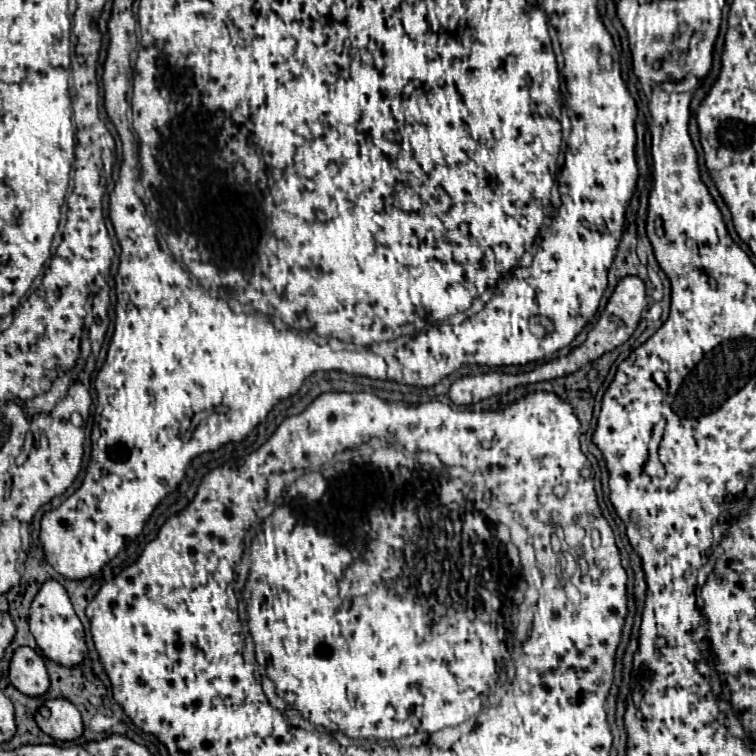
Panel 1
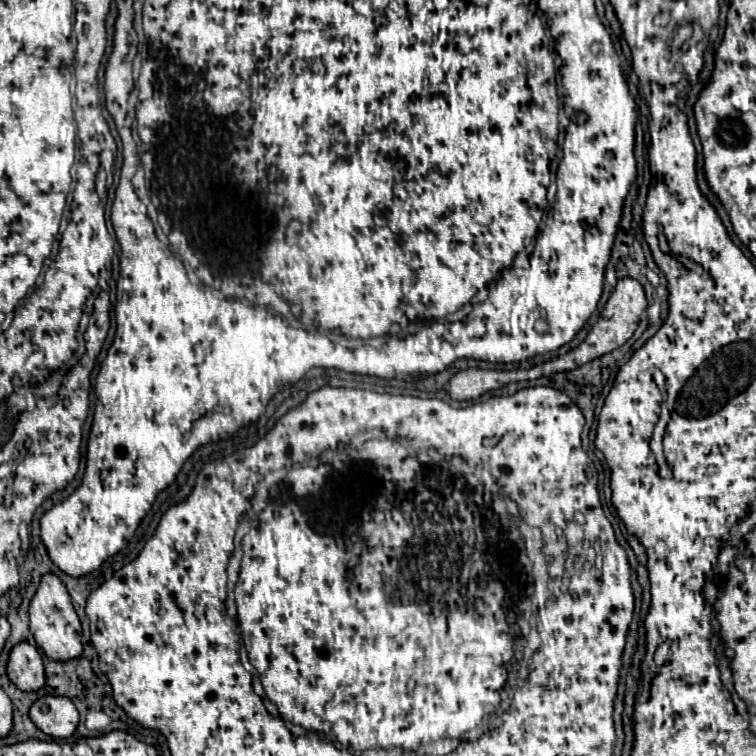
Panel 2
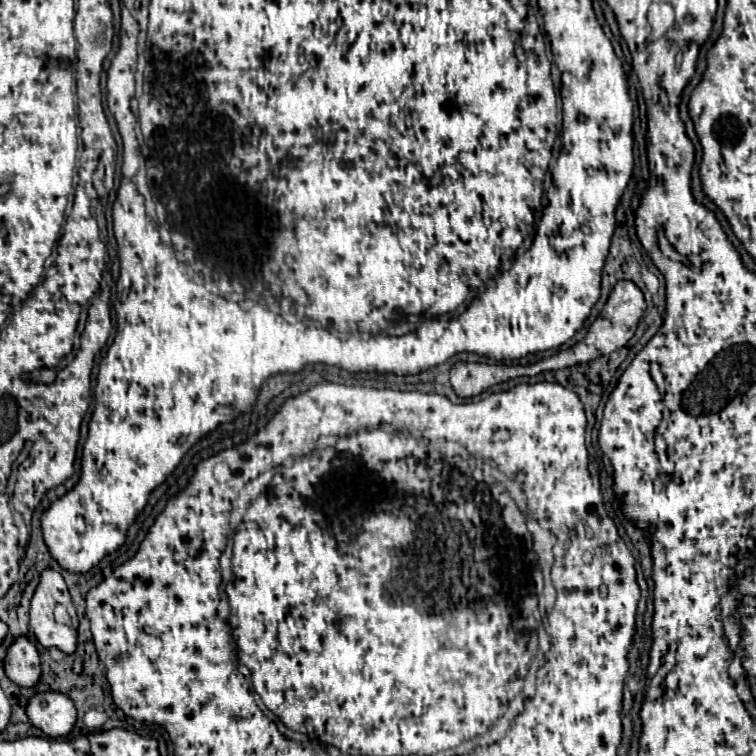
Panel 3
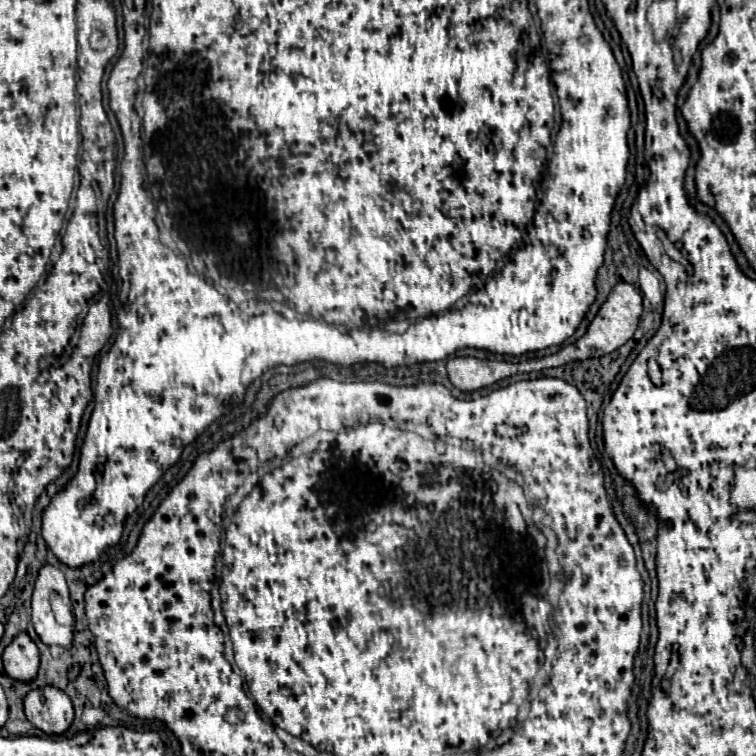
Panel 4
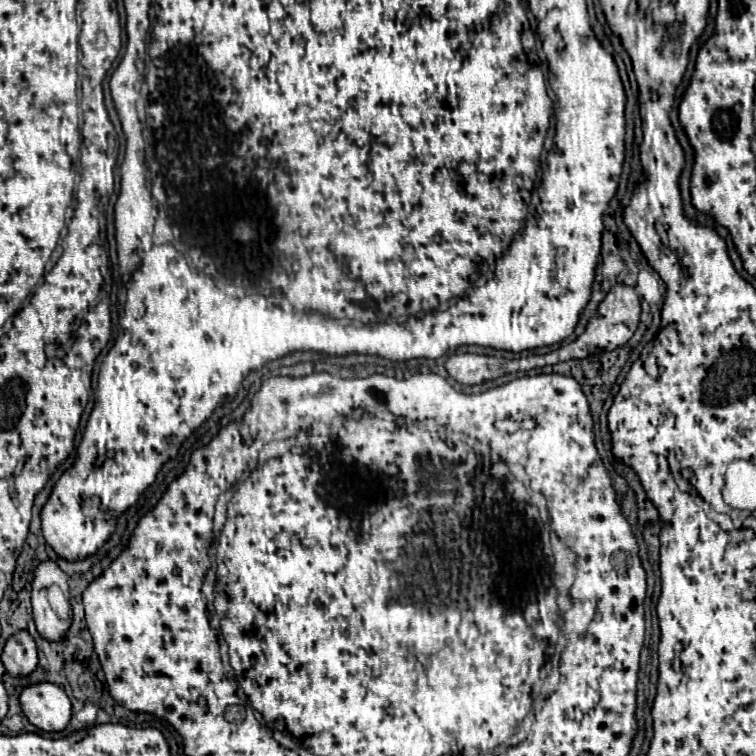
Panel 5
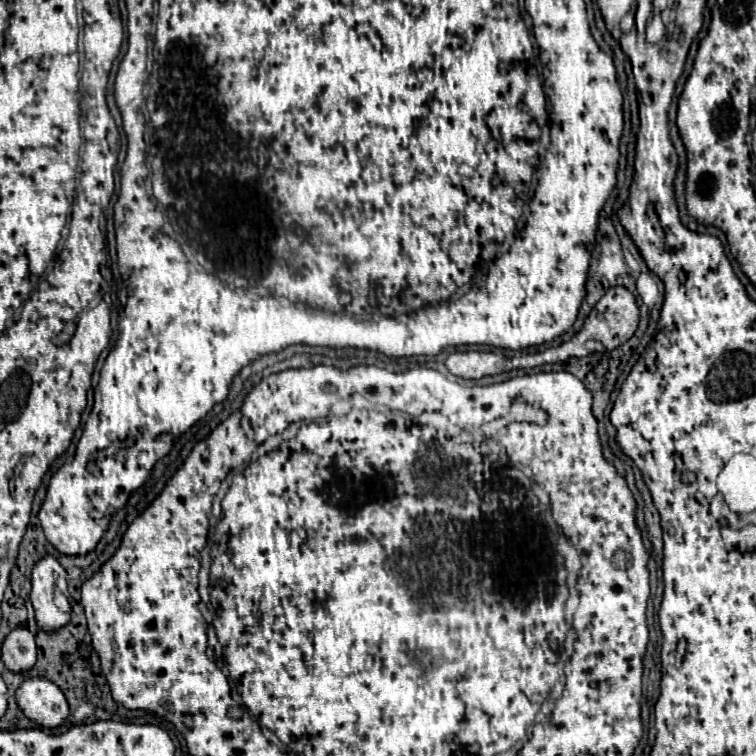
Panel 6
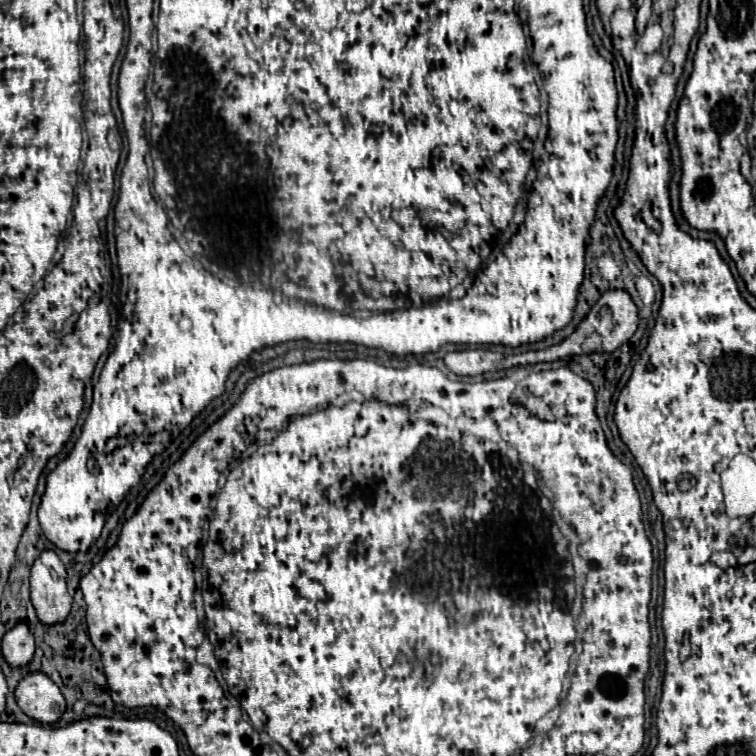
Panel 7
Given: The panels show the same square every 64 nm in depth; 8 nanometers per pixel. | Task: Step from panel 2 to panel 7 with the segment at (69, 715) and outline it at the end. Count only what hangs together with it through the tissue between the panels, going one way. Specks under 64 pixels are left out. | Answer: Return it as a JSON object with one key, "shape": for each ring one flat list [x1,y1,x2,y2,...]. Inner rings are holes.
{"shape":[[40,672,24,676,14,694,22,712,40,724,56,724,66,710,60,688]]}

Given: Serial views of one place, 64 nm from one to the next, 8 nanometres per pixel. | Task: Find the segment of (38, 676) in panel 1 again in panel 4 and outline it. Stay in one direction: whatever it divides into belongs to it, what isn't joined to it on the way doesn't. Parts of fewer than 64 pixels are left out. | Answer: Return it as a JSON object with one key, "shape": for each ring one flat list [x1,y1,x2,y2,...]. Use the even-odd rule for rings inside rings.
{"shape":[[26,632,16,636,2,656,4,672,18,682,32,682,38,674,40,652]]}

